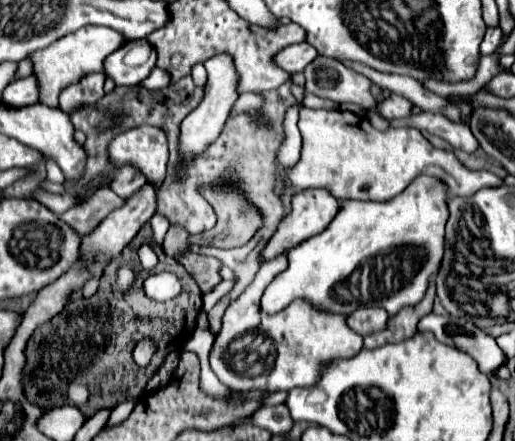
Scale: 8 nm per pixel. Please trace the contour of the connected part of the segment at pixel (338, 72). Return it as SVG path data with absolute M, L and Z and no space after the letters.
M317 56L315 62L311 62L303 70L307 84L305 88L321 98L329 98L337 104L343 102L355 102L367 110L373 112L375 98L371 98L369 82L361 74L351 74L343 64L339 64L335 58Z

